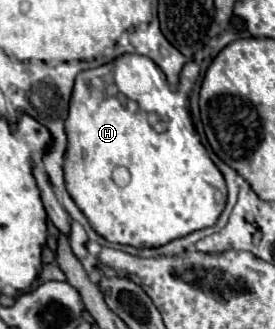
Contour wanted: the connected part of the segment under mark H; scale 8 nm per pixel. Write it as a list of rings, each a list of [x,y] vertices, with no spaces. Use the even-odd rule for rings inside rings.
[[[123,54],[119,58],[115,58],[109,64],[103,64],[95,70],[85,70],[81,74],[77,74],[75,78],[75,86],[73,86],[73,94],[71,94],[71,102],[69,102],[69,116],[65,120],[65,134],[69,138],[69,150],[65,150],[65,186],[73,198],[73,202],[77,202],[79,210],[85,214],[85,218],[89,218],[89,224],[93,226],[93,230],[103,236],[109,242],[115,244],[129,244],[135,248],[157,248],[163,246],[175,238],[187,236],[195,230],[213,226],[219,218],[219,214],[225,208],[225,200],[227,200],[227,188],[225,188],[225,180],[223,174],[219,172],[219,168],[211,162],[211,158],[207,156],[207,150],[203,148],[199,134],[191,122],[189,116],[189,100],[187,94],[181,96],[179,92],[173,92],[167,84],[167,78],[163,74],[163,70],[147,56],[139,56],[139,54]],[[115,166],[125,166],[131,172],[131,182],[125,188],[119,188],[113,180],[111,180],[111,172]]]

